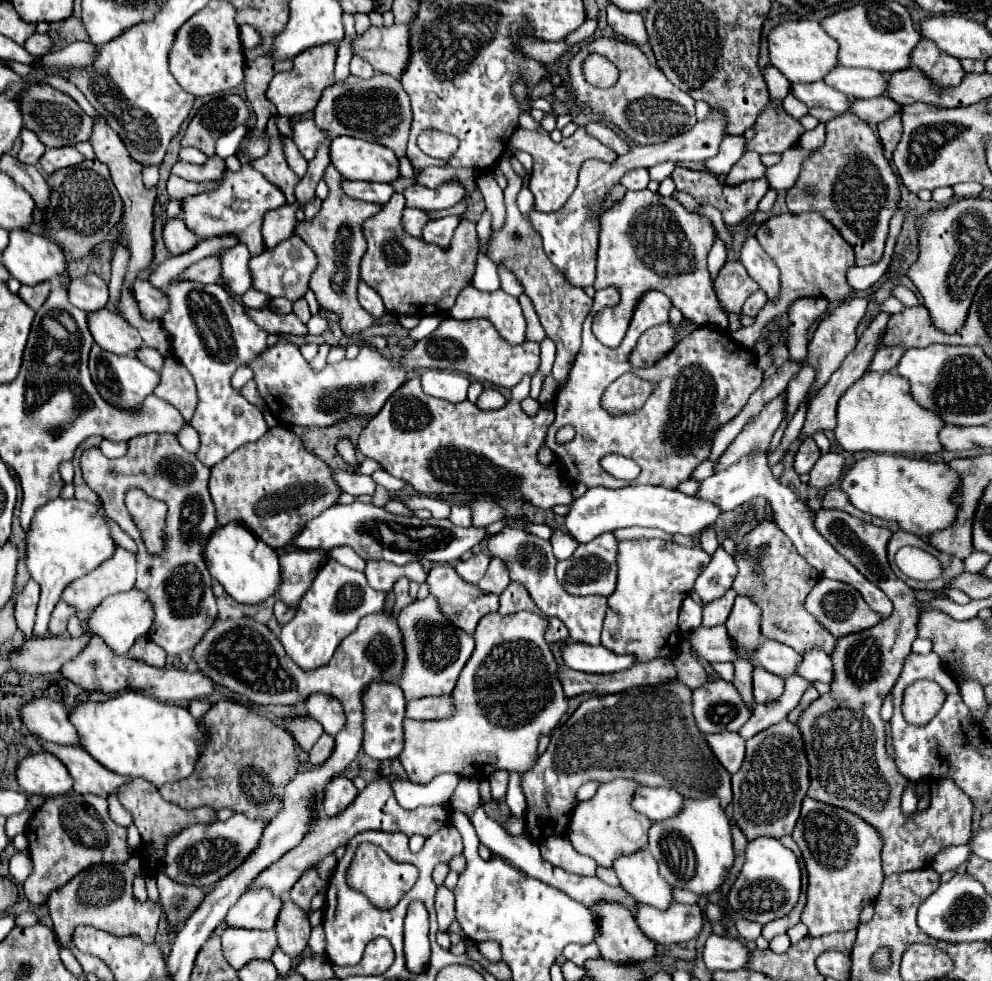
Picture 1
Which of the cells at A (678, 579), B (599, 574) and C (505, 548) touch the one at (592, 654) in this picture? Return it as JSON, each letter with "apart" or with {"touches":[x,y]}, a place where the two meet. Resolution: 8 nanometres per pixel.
{"A":{"touches":[619,653]},"B":"apart","C":{"touches":[584,642]}}

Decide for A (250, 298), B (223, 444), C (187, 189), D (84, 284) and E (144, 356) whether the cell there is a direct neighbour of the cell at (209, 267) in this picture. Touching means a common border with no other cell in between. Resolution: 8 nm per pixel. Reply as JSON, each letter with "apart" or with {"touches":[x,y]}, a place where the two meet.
{"A":"apart","B":{"touches":[198,281]},"C":"apart","D":"apart","E":"apart"}

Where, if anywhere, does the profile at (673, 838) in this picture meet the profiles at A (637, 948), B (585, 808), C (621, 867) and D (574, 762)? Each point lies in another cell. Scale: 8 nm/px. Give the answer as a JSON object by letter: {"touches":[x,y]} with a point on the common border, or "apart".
{"A":"apart","B":{"touches":[647,834]},"C":{"touches":[657,867]},"D":{"touches":[706,797]}}

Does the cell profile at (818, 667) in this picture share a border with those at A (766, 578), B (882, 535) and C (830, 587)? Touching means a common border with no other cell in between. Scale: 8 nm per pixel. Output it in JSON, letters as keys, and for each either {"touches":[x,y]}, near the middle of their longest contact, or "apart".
{"A":{"touches":[818,646]},"B":{"touches":[831,668]},"C":"apart"}

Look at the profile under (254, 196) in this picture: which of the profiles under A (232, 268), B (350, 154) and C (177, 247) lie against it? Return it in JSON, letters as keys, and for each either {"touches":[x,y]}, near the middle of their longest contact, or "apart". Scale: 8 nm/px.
{"A":{"touches":[247,247]},"B":"apart","C":{"touches":[190,229]}}

